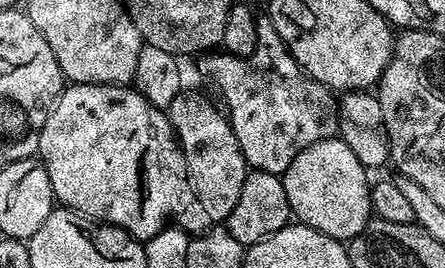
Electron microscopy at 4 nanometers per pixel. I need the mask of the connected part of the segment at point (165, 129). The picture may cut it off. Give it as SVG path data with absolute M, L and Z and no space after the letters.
M65 85L40 130L38 157L50 176L52 197L61 207L75 210L86 218L99 220L133 234L135 238L152 238L175 219L192 197L186 178L186 160L170 128L168 115L150 104L131 85Z

